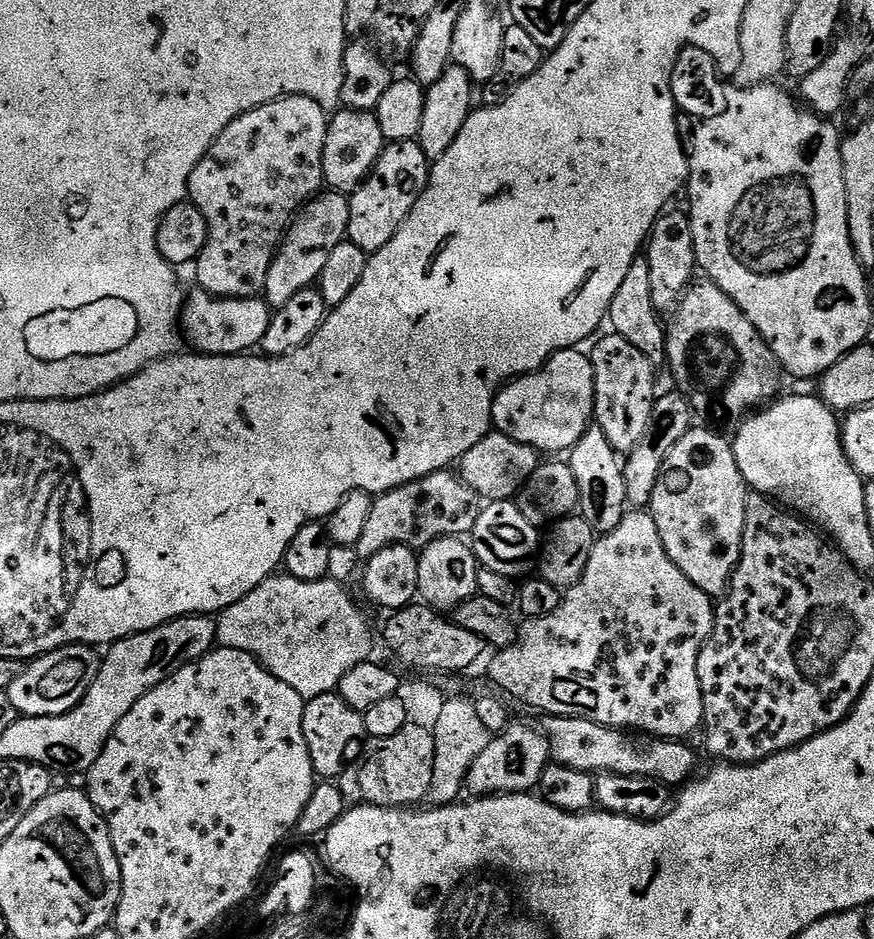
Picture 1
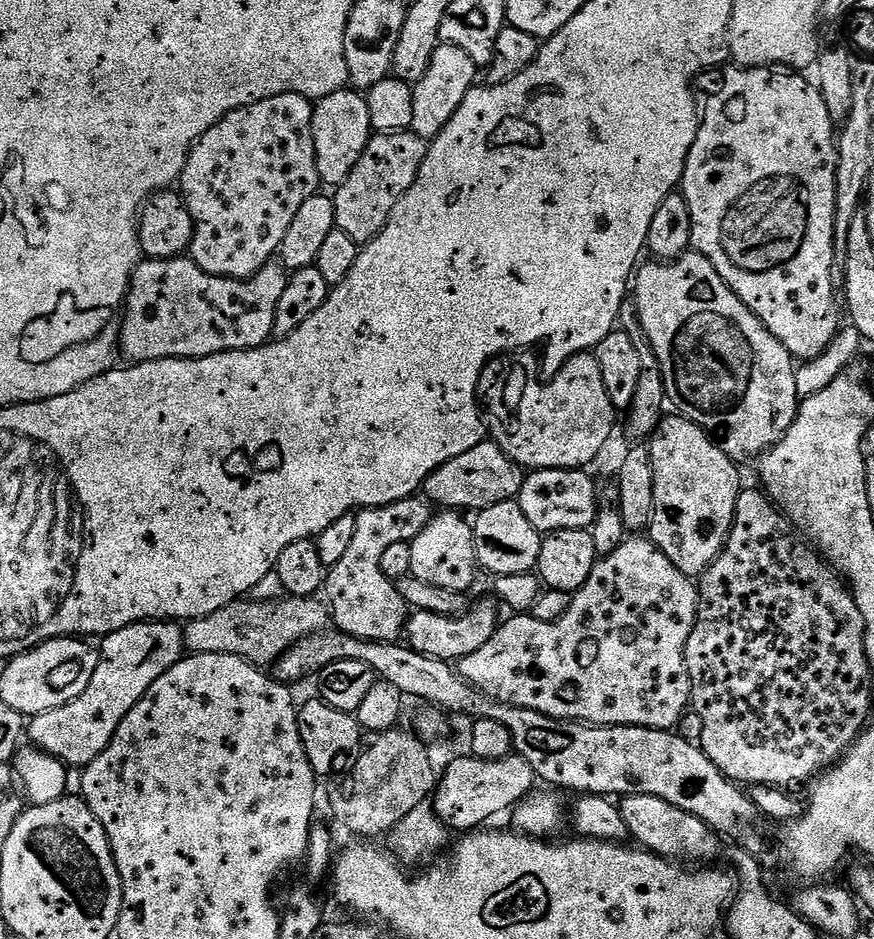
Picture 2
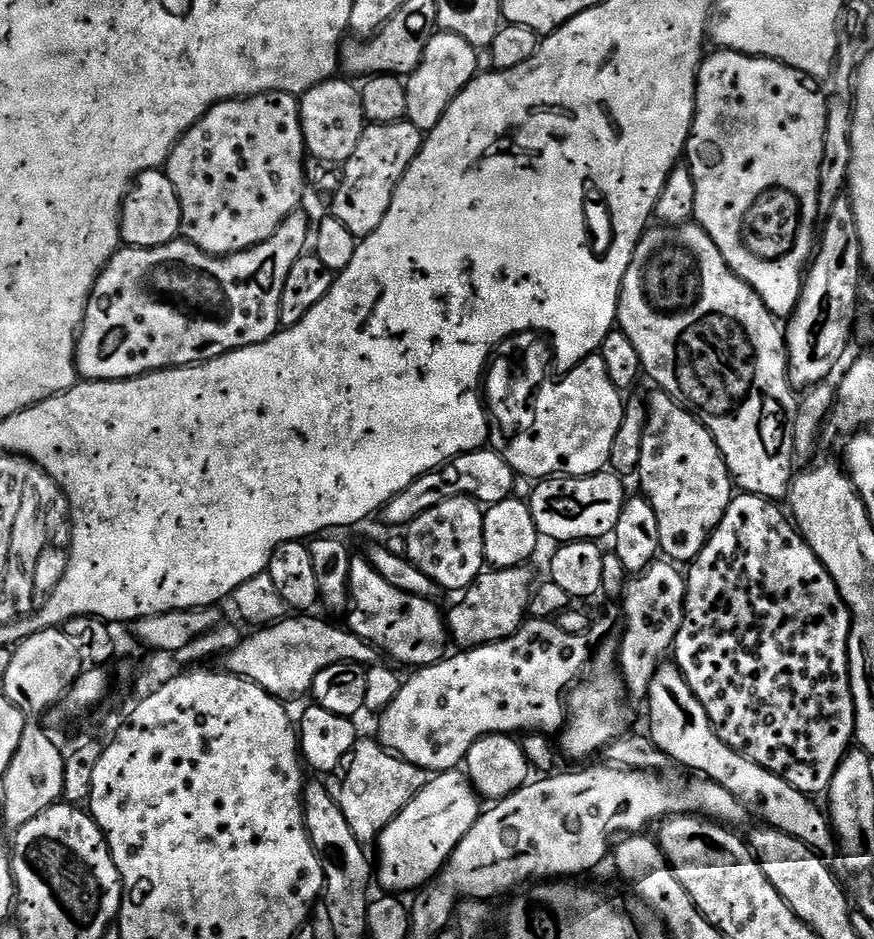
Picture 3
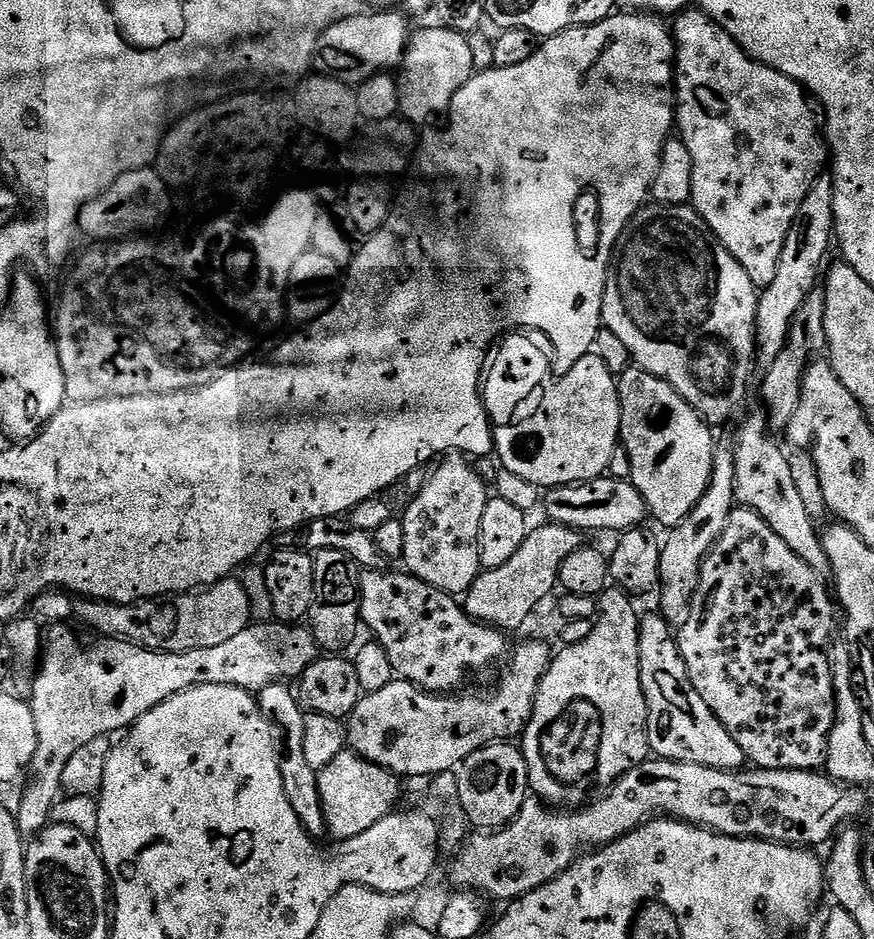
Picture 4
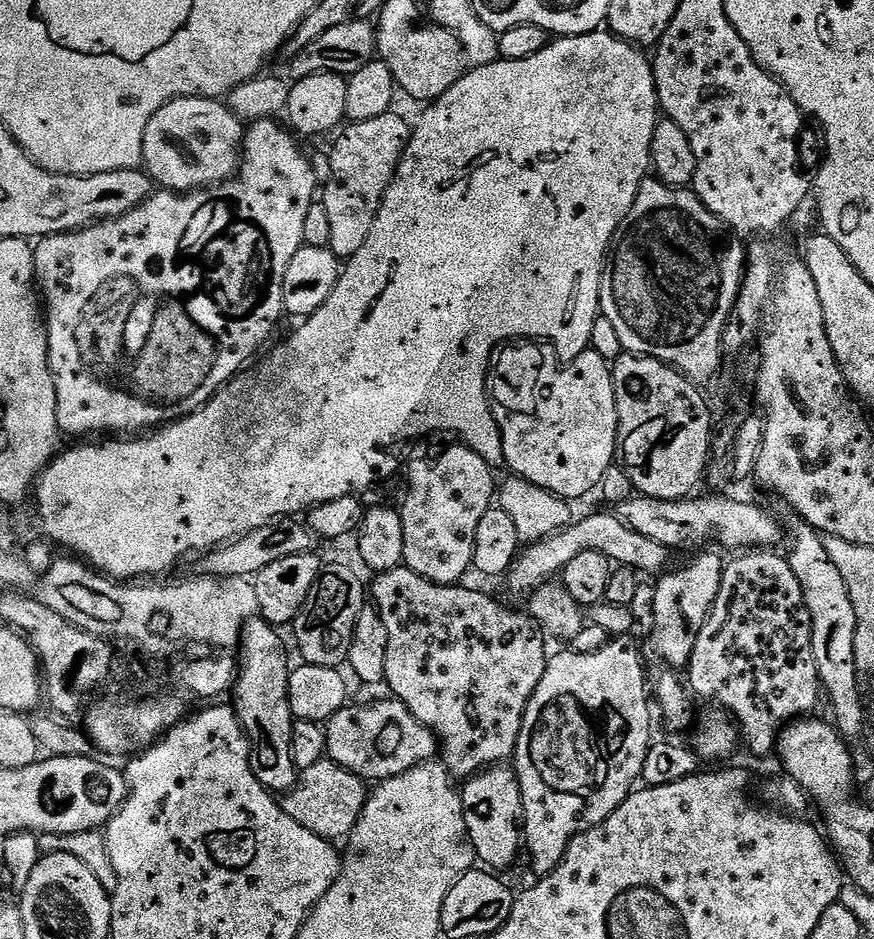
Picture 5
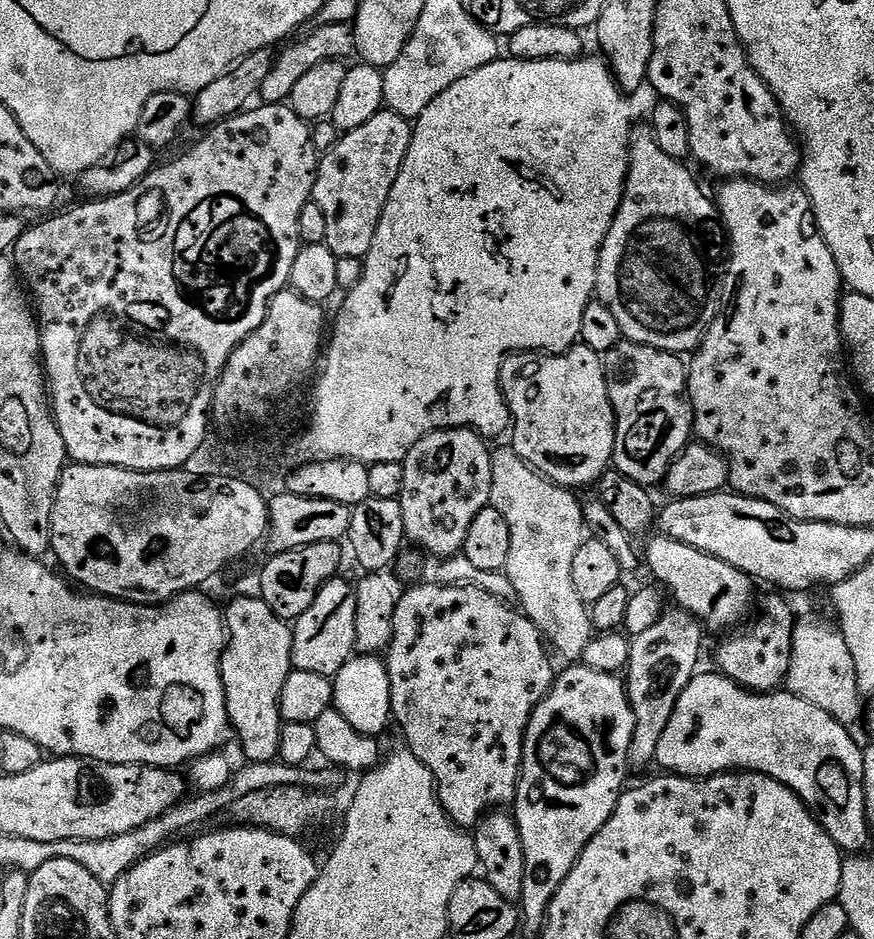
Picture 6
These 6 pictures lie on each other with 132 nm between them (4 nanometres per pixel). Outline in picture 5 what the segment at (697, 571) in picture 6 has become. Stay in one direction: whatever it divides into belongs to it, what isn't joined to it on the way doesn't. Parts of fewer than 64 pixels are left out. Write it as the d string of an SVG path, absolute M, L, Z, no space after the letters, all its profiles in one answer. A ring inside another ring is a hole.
M615 511L592 512L581 520L573 519L565 528L561 528L553 536L547 536L545 540L529 543L506 573L509 590L525 594L535 592L541 585L559 577L566 562L570 562L578 554L586 554L586 550L594 550L607 560L611 560L613 565L627 566L640 574L643 572L660 574L669 567L670 550L666 546L654 542L654 538L638 534L638 530L634 530L626 521L620 519Z

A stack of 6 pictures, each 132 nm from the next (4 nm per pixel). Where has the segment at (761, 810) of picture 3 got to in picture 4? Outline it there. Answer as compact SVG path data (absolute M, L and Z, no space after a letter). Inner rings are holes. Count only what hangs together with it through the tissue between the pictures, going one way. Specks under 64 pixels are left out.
M657 611L643 613L639 628L639 674L647 704L649 751L659 759L722 768L741 769L745 754L729 731L695 690L681 657L679 641L669 621Z

